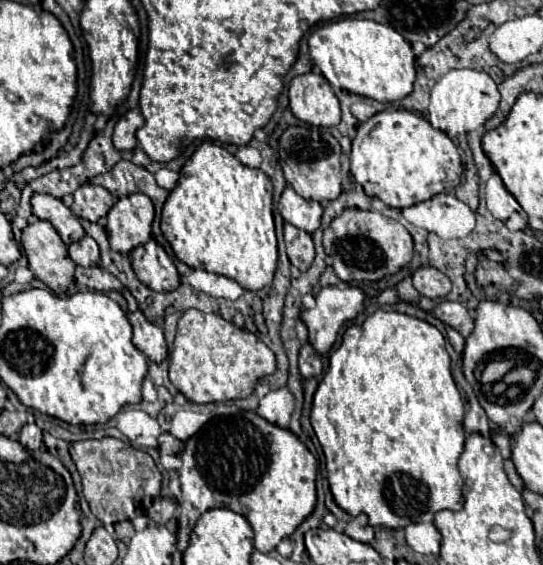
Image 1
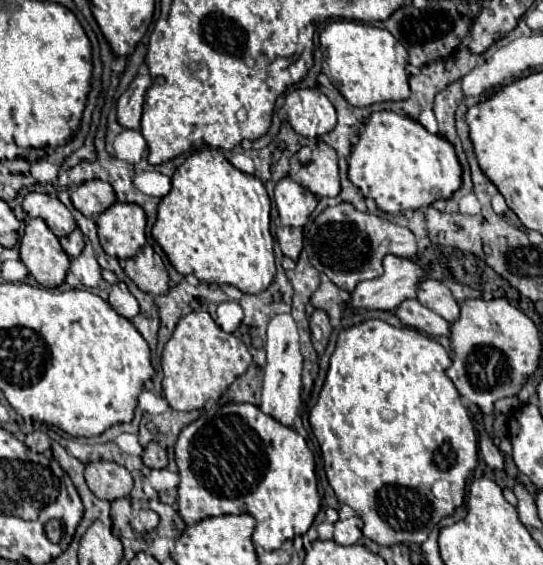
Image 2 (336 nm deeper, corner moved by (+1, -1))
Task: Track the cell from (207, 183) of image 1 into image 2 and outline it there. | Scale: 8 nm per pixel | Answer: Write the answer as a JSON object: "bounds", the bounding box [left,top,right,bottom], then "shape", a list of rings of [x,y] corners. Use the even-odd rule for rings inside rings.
{"bounds":[151,149,275,293],"shape":[[[201,149],[189,155],[171,177],[171,191],[159,203],[151,235],[161,245],[177,273],[193,273],[201,283],[233,285],[243,293],[261,293],[275,277],[274,237],[270,231],[271,204],[265,185],[255,175],[235,169],[217,149]]]}

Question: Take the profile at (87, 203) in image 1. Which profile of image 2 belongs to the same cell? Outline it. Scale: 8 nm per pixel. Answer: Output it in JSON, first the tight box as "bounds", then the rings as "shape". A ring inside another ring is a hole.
{"bounds":[71,179,115,217],"shape":[[[101,179],[87,181],[71,191],[71,201],[75,209],[79,209],[85,217],[93,217],[103,213],[107,207],[115,203],[113,187]]]}

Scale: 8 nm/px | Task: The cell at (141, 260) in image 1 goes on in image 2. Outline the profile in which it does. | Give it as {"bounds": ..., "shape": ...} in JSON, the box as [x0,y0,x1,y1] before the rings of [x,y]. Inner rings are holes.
{"bounds":[125,245,169,295],"shape":[[[145,245],[137,257],[127,259],[125,275],[145,293],[165,295],[169,291],[167,269],[151,245]]]}

